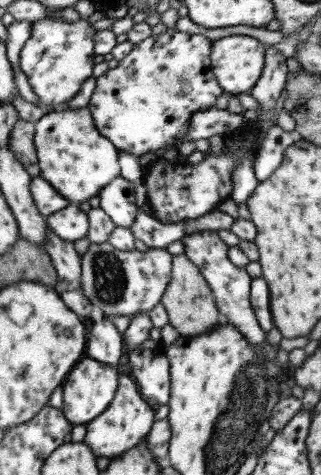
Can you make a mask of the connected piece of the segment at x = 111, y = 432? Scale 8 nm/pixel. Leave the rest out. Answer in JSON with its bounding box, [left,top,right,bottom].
[82,374,155,459]

